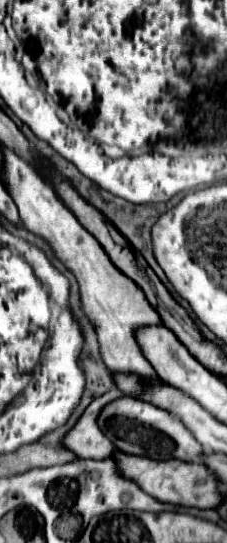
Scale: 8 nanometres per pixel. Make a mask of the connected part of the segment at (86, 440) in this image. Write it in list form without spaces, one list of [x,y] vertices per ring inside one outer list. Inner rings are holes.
[[[109,389],[101,397],[95,397],[89,403],[89,407],[83,411],[79,421],[73,425],[73,429],[69,429],[61,437],[63,447],[69,447],[69,451],[73,451],[81,459],[107,459],[107,457],[111,457],[115,451],[115,445],[103,435],[95,417],[99,415],[103,405],[107,405],[109,401],[113,401],[117,397],[123,397],[123,393],[117,389]]]

